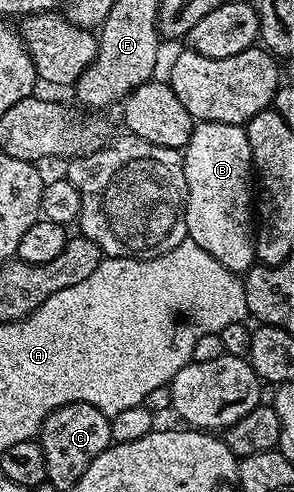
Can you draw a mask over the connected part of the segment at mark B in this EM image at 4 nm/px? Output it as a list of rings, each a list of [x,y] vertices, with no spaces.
[[[195,122],[194,132],[182,151],[182,168],[184,169],[184,181],[186,182],[186,234],[204,253],[212,253],[224,269],[235,273],[245,273],[255,266],[256,256],[254,253],[254,237],[256,234],[256,215],[252,210],[252,149],[248,145],[245,126],[236,123],[204,123]]]

